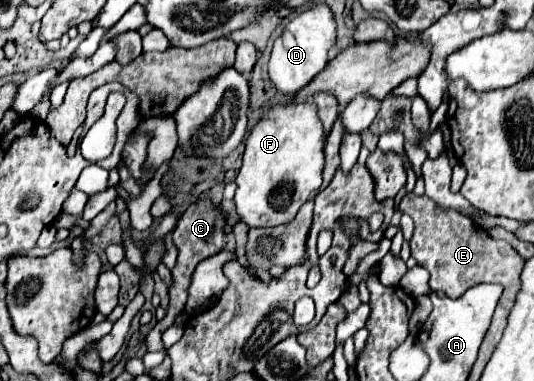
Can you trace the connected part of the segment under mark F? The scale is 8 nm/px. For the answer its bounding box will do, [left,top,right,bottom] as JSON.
[236,102,324,226]

